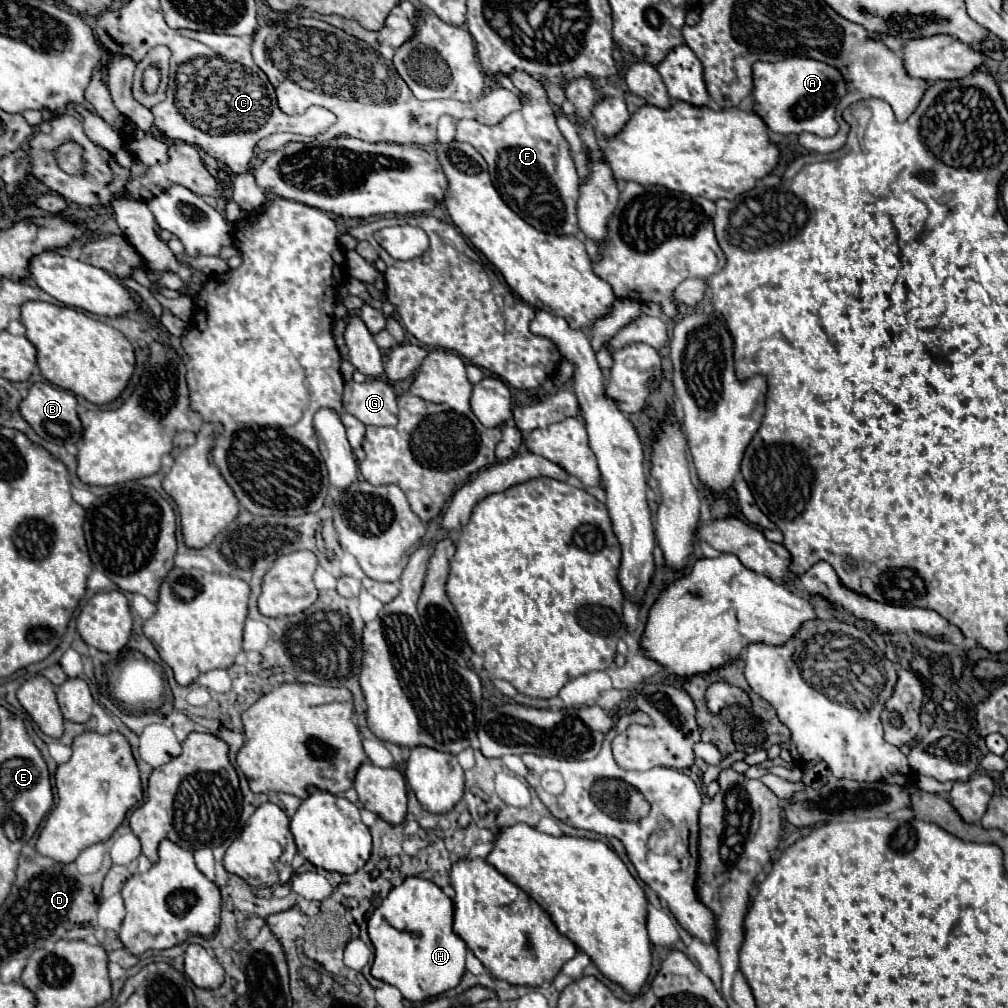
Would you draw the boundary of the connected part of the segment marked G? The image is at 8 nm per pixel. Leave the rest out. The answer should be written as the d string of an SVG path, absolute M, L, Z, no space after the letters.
M366 379L364 383L348 381L344 385L344 411L364 425L396 425L398 407L394 385L386 379Z

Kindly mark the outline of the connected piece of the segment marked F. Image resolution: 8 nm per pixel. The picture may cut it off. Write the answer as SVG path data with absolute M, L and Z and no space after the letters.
M512 71L508 77L514 77L514 87L526 97L522 109L514 111L494 127L482 125L474 119L460 119L456 123L456 141L470 143L486 159L496 191L524 221L546 233L576 235L580 177L568 143L556 125L556 115L550 107L546 89L526 71Z

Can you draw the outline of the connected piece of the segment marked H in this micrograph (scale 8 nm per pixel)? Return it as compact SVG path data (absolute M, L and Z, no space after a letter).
M408 877L402 885L394 887L388 897L376 907L372 917L368 919L368 935L374 945L374 963L372 975L388 985L400 989L404 999L408 1001L428 1001L448 989L454 989L462 975L466 963L466 943L452 931L452 911L454 903L444 895L444 891L428 879Z

